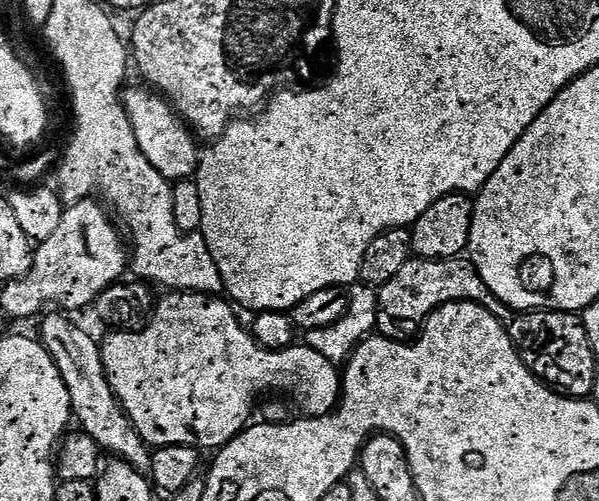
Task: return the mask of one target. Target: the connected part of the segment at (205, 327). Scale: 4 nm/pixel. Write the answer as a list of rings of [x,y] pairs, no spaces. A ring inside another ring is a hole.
[[[171,291],[169,294],[166,294],[166,297],[164,297],[163,300],[161,297],[161,299],[157,301],[156,307],[153,309],[152,315],[149,317],[149,320],[151,319],[150,325],[148,325],[147,328],[143,330],[143,332],[130,332],[131,330],[114,330],[109,333],[111,336],[108,337],[107,340],[103,339],[101,341],[102,357],[104,358],[104,370],[106,371],[106,377],[108,378],[108,382],[112,386],[112,390],[116,394],[116,398],[118,399],[118,401],[122,403],[122,409],[126,411],[126,413],[128,414],[128,418],[136,426],[136,430],[138,431],[138,433],[142,435],[143,440],[145,440],[147,444],[153,446],[155,449],[167,448],[168,446],[188,446],[189,448],[197,448],[199,450],[205,450],[205,448],[214,448],[213,450],[221,450],[229,440],[233,440],[234,437],[240,435],[240,433],[244,431],[247,425],[251,423],[250,415],[252,415],[253,412],[255,415],[256,405],[259,403],[259,401],[263,399],[263,397],[261,398],[261,396],[264,395],[265,392],[274,391],[274,394],[282,394],[278,392],[287,392],[288,395],[294,396],[295,401],[293,400],[293,403],[296,405],[296,408],[296,403],[298,403],[298,408],[300,411],[302,411],[299,413],[301,413],[301,415],[306,418],[312,416],[328,416],[331,412],[337,409],[338,401],[342,394],[342,377],[340,375],[339,369],[336,367],[335,364],[333,364],[333,362],[329,361],[328,358],[324,358],[323,354],[318,354],[316,350],[307,346],[295,346],[293,348],[285,348],[284,350],[280,350],[279,352],[273,352],[272,350],[268,350],[262,345],[261,342],[254,339],[254,333],[249,327],[247,327],[247,325],[245,328],[245,326],[242,325],[240,321],[238,321],[238,316],[236,313],[234,313],[234,311],[236,311],[235,305],[231,303],[229,299],[223,298],[221,295],[205,296],[202,292]]]

